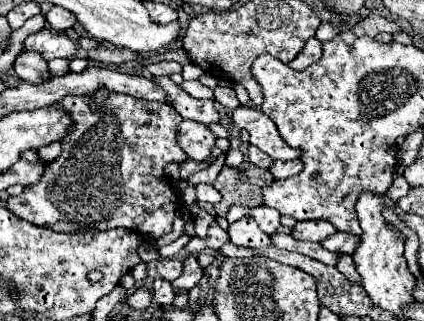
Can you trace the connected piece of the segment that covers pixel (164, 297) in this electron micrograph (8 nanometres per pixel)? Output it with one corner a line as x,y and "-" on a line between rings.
157,278
155,282
153,282
153,298
155,298
155,302
159,302
159,304
171,304
173,302
173,298
175,298
175,294
173,294
173,288
171,288
171,282
165,282
165,280
161,280
161,278

